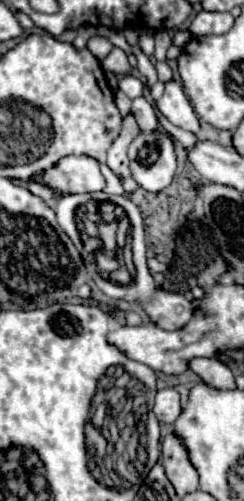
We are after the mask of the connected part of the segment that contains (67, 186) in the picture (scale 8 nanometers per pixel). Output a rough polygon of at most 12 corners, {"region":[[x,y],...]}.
{"region":[[88,155],[62,157],[32,181],[56,191],[102,191],[106,179]]}

